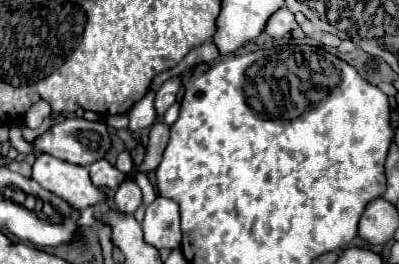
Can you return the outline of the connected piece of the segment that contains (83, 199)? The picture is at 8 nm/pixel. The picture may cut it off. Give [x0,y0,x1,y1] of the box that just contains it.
[31,154,105,210]

